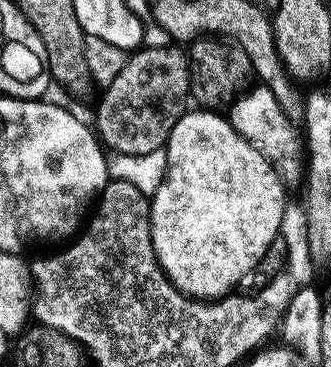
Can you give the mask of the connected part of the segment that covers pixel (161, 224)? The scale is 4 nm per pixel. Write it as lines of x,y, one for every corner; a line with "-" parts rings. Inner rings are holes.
201,108
195,109
193,112
183,114
182,119
176,124
176,128
172,128
170,139
165,144
166,151
166,174
162,177
157,192
153,194
150,203
150,240
154,245
154,256
159,266
162,268
163,274
170,279
171,284
185,295
193,300
217,300
226,297
235,289
234,286
241,278
246,278
255,273
261,258
268,251
268,246
272,244
274,237
280,234
282,230
282,217
286,214
286,190
283,179
274,171
270,161
264,156
260,156
260,152
256,152
256,148
252,148
252,144
248,144
248,140
244,140
244,136
240,136
236,132
236,128
229,120
229,117
223,116
218,112
211,112

